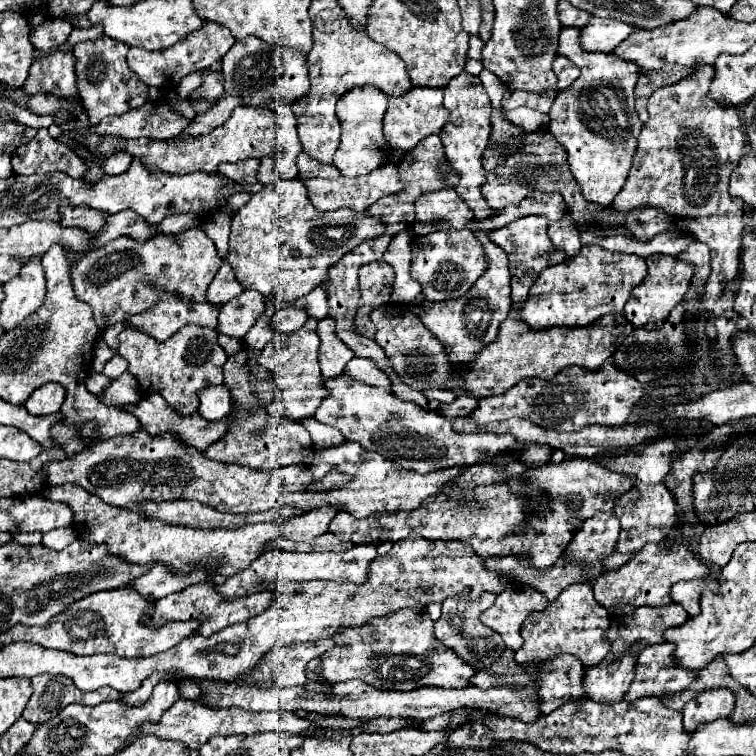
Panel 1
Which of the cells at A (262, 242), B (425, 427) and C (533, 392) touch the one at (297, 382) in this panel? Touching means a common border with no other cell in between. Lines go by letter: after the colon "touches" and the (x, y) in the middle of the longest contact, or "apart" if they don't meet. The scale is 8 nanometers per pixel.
A: touches (268, 342)
B: touches (323, 398)
C: apart

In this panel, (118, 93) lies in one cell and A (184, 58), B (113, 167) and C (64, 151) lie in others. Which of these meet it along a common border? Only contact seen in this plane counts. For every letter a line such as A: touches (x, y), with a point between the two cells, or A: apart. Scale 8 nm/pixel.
A: touches (132, 70)
B: apart
C: apart

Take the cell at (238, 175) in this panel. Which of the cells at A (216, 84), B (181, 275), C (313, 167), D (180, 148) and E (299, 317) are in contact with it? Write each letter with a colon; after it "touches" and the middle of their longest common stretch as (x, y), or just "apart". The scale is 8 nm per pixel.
A: apart
B: apart
C: apart
D: touches (236, 162)
E: apart

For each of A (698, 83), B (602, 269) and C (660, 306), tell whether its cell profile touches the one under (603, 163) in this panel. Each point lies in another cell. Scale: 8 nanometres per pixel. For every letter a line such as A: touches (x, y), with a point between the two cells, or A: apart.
A: touches (630, 165)
B: apart
C: apart

